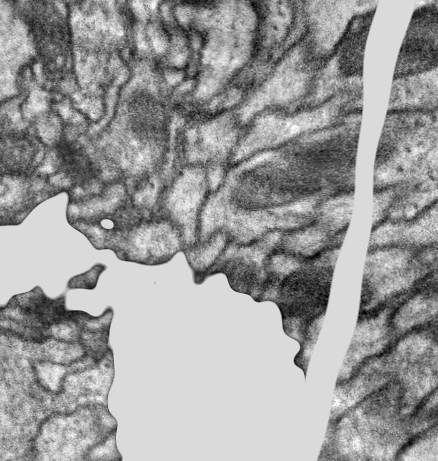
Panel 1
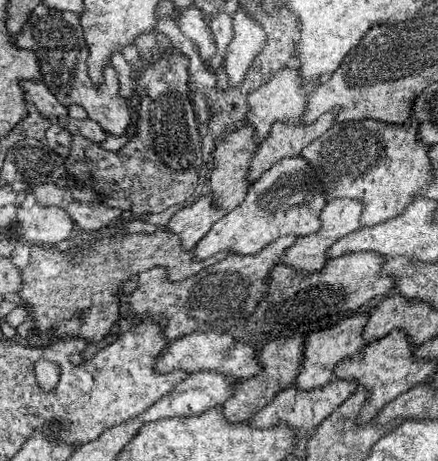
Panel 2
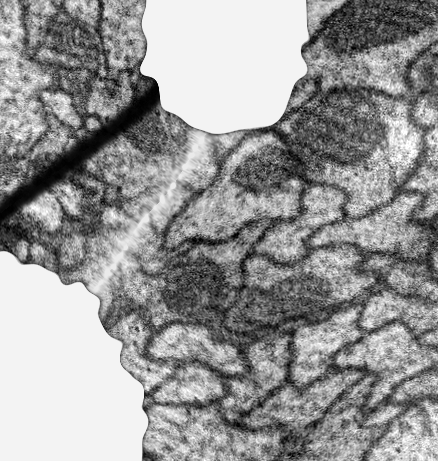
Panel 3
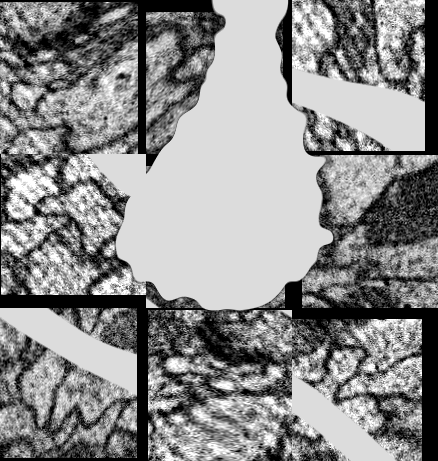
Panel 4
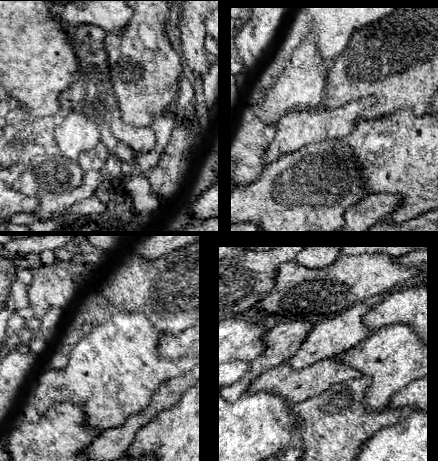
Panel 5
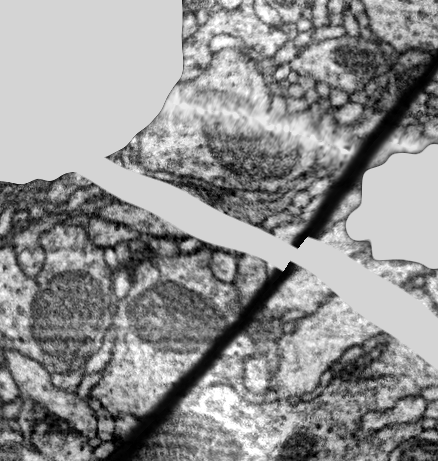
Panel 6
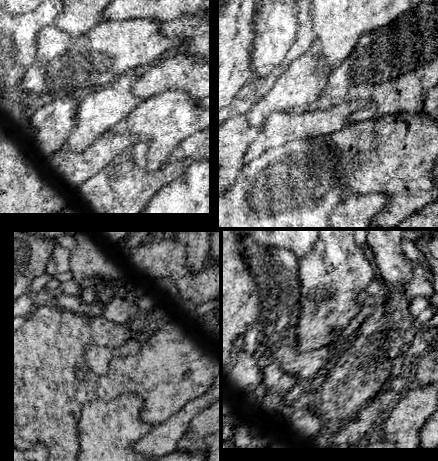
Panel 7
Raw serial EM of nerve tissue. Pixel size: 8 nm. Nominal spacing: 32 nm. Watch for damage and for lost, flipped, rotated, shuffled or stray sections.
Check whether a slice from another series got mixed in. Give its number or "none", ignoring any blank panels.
6

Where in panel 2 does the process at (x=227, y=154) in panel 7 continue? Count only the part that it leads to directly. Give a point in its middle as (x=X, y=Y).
(x=235, y=154)

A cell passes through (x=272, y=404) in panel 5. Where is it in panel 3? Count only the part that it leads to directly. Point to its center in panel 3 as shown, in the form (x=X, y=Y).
(x=197, y=454)

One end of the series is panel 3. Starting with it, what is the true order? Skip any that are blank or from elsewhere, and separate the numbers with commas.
3, 2, 4, 1, 7, 5

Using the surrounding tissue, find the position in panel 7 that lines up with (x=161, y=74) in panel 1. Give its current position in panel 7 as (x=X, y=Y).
(x=408, y=301)

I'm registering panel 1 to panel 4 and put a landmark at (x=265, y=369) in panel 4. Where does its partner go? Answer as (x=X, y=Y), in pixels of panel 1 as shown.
(x=103, y=189)

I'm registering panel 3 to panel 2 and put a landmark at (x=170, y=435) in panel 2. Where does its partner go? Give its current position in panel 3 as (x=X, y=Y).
(x=181, y=423)

